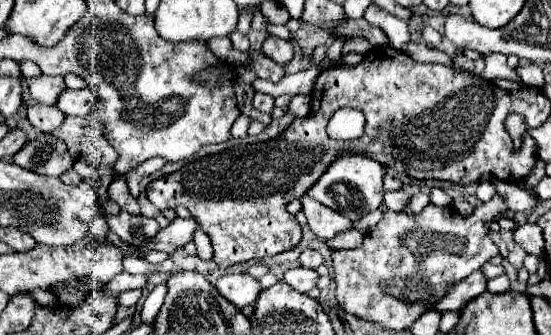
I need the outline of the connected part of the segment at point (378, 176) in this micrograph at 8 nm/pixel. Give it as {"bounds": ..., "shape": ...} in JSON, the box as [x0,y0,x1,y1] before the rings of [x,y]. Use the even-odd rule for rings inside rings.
{"bounds":[308,154,384,220],"shape":[[[344,154],[340,156],[326,174],[308,190],[308,196],[322,202],[324,206],[344,214],[350,220],[360,220],[364,214],[382,208],[384,204],[384,166],[368,156]]]}

